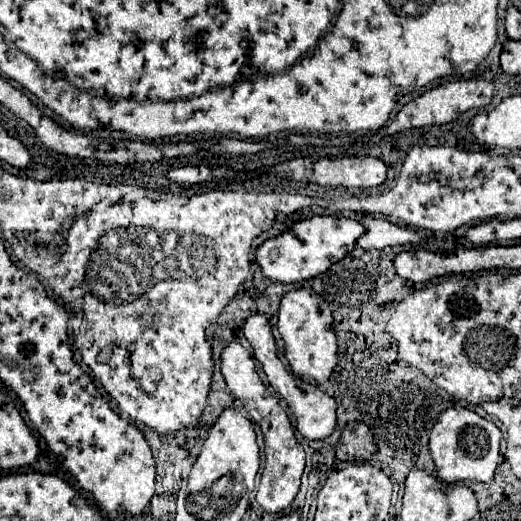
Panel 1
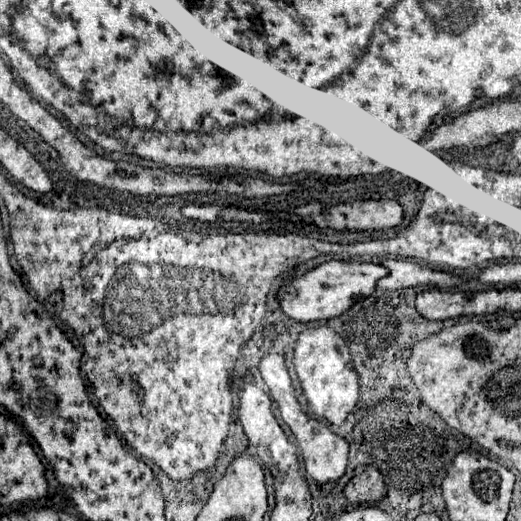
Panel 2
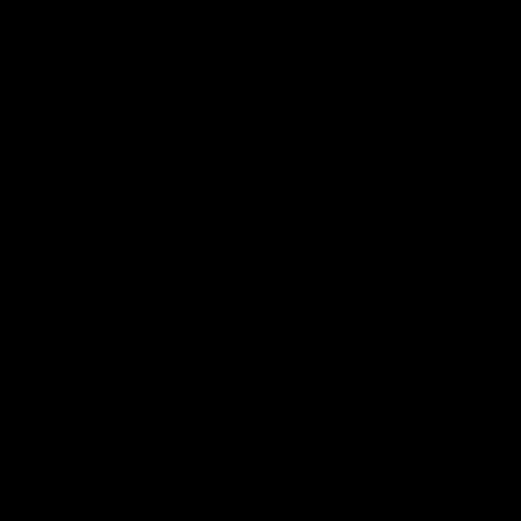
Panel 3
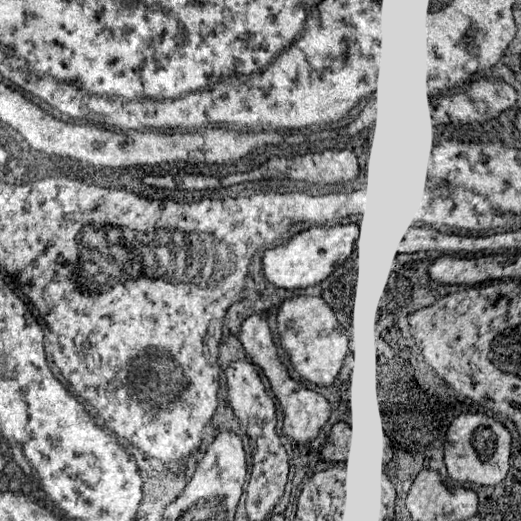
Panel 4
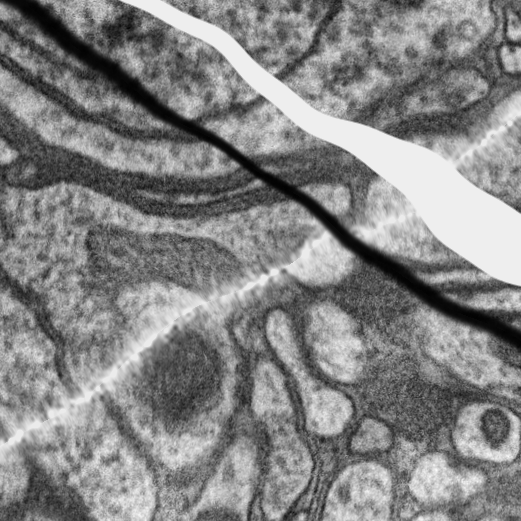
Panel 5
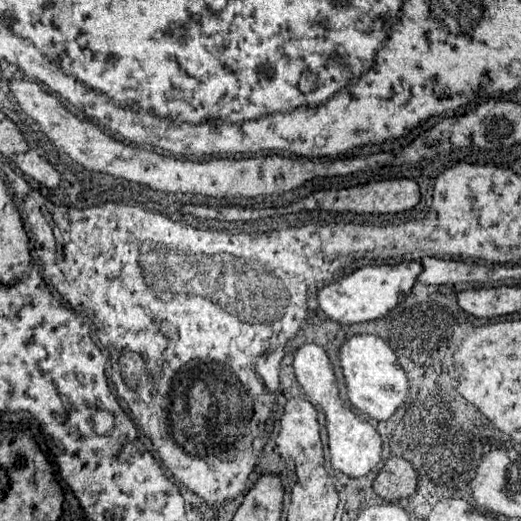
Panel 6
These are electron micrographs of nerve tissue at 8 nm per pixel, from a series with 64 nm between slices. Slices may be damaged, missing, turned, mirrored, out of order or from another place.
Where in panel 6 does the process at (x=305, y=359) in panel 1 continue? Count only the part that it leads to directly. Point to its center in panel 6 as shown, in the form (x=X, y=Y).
(x=376, y=384)

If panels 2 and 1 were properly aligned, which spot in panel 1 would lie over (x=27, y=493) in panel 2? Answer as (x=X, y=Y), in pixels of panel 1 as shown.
(x=17, y=465)

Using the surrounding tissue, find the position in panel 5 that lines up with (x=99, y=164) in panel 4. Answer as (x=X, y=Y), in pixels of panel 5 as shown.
(x=106, y=169)

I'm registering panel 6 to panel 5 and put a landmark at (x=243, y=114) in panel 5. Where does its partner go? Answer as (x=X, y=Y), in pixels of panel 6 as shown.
(x=312, y=112)

